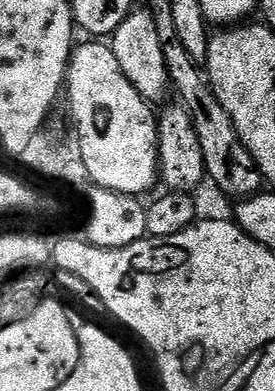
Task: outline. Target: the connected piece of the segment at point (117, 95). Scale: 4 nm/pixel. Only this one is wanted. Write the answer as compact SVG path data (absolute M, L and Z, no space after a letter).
M85 40L85 42L76 47L73 53L69 55L69 64L65 72L65 85L63 87L64 97L69 97L69 114L73 117L73 126L77 129L77 136L75 135L75 143L77 150L82 153L83 164L86 166L88 174L88 181L93 186L102 186L108 190L114 190L120 194L132 194L134 196L145 196L145 193L152 188L153 185L158 185L159 182L159 159L157 156L157 124L158 119L153 118L154 107L146 102L141 94L135 92L131 83L128 82L123 76L121 70L118 68L117 61L113 55L112 49L108 45L100 46L100 41Z

